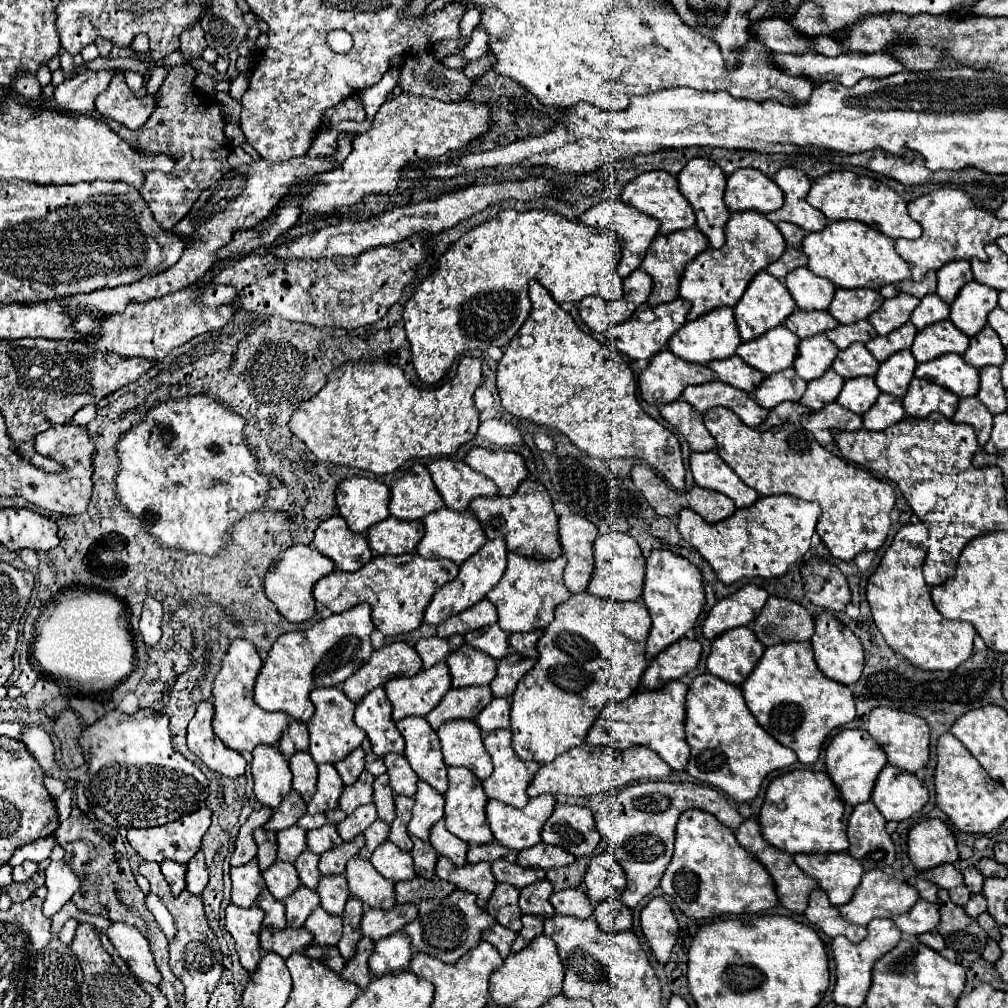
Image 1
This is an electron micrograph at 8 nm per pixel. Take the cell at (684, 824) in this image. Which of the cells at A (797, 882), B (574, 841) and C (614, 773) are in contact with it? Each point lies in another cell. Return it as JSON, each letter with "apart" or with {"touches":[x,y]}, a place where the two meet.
{"A":{"touches":[760,863]},"B":"apart","C":"apart"}

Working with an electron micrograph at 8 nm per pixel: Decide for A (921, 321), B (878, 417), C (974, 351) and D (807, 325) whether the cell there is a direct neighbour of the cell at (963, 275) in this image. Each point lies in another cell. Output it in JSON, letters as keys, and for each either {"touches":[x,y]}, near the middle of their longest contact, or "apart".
{"A":{"touches":[942,299]},"B":"apart","C":"apart","D":"apart"}

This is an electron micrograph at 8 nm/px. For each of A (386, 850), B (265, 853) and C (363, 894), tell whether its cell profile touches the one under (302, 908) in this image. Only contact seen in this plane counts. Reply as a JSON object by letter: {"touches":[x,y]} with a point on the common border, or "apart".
{"A":"apart","B":"apart","C":"apart"}

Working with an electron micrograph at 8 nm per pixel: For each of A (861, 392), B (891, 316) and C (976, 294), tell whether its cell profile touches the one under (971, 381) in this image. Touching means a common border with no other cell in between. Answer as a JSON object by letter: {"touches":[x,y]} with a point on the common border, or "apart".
{"A":"apart","B":"apart","C":"apart"}

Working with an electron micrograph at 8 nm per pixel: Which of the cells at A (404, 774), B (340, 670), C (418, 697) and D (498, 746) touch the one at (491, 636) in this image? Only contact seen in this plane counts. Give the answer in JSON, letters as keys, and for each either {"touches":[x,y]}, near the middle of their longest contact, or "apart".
{"A":"apart","B":"apart","C":"apart","D":"apart"}

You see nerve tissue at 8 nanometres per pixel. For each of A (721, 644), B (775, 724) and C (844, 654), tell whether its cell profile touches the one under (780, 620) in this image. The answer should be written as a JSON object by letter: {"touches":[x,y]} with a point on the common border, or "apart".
{"A":{"touches":[756,636]},"B":{"touches":[788,641]},"C":{"touches":[814,628]}}

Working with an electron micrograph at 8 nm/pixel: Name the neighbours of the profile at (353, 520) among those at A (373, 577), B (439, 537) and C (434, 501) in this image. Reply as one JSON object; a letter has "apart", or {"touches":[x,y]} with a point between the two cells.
{"A":"apart","B":"apart","C":{"touches":[389,501]}}

